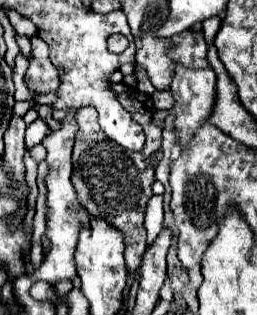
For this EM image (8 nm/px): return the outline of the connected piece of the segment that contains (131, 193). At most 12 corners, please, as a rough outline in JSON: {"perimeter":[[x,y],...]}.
{"perimeter":[[151,97],[119,101],[147,137],[139,153],[75,113],[73,185],[81,205],[123,233],[127,269],[147,249],[143,227],[167,111]]}

